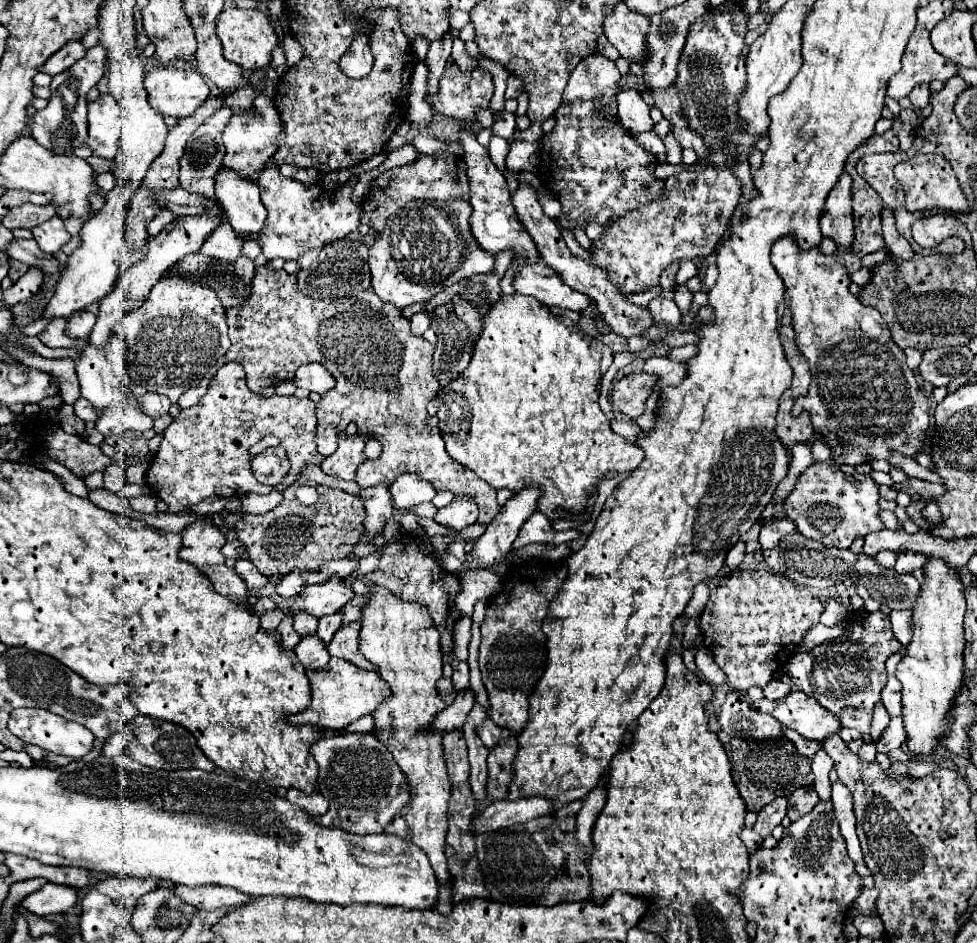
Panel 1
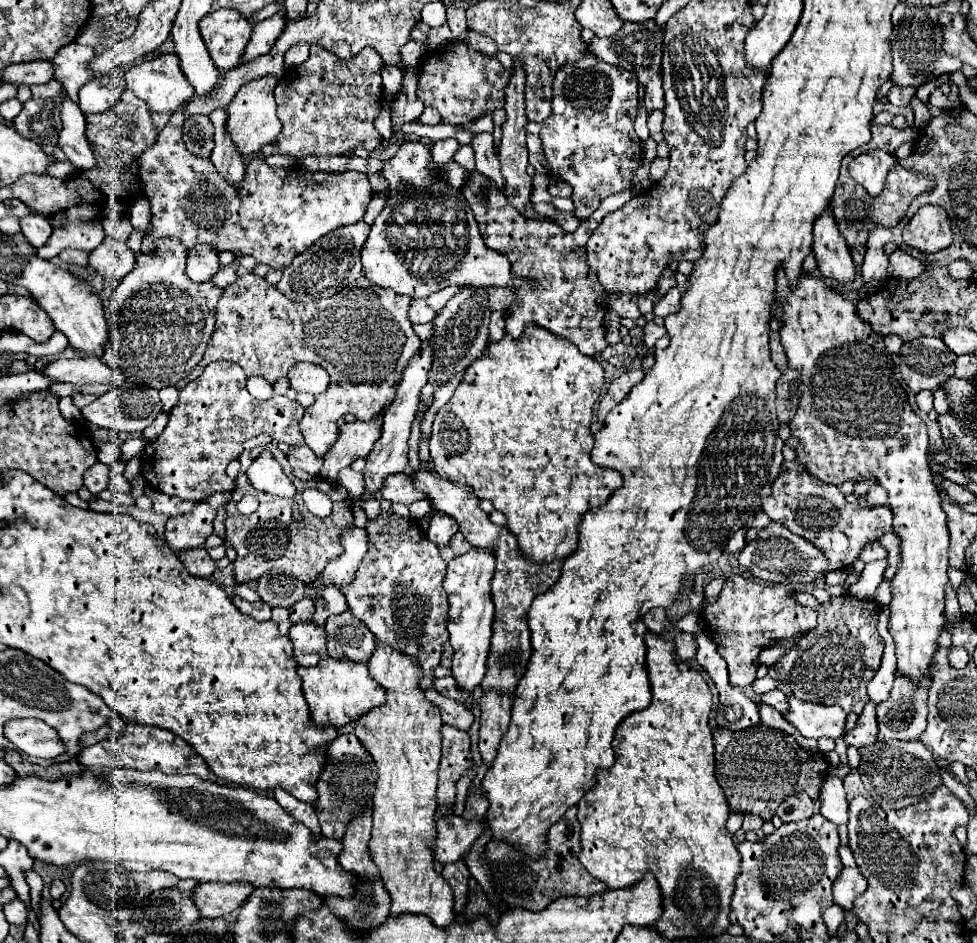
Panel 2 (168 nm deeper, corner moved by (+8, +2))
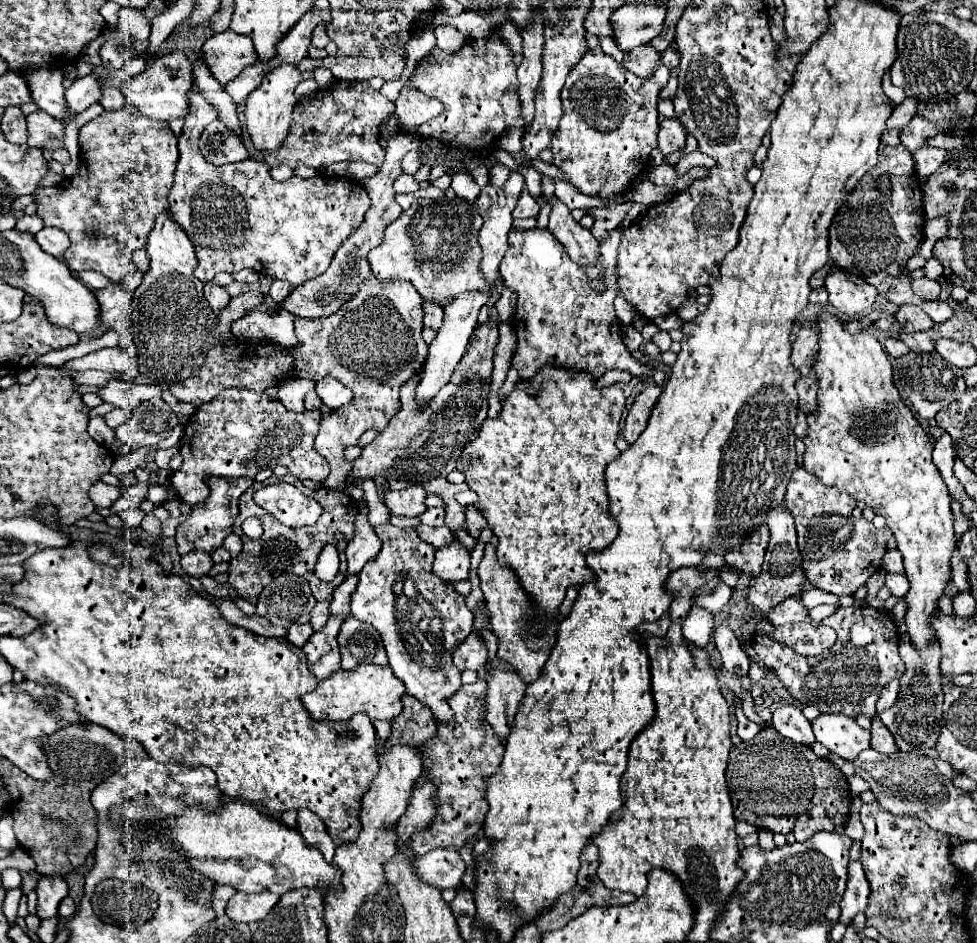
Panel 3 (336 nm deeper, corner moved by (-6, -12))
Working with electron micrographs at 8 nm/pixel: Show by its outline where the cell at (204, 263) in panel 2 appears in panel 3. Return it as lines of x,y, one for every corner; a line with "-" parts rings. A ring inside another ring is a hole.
212,282
204,284
204,298
206,298
208,304
210,304
212,308
216,308
216,310
226,308
228,302
230,302
228,292
226,292
222,286
216,286
216,284
212,284

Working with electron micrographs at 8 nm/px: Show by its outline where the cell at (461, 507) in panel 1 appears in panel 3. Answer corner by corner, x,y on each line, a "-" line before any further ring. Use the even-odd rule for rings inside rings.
450,542
442,550
436,550
436,560
434,560
432,570
446,584
456,584
460,580
468,580
470,554
462,544

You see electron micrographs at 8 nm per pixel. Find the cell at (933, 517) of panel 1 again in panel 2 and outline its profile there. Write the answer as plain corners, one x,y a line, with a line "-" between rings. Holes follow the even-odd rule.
780,266
778,268
778,274
776,274
776,320
782,322
780,326
780,340
782,340
782,346
786,350
786,356
788,356
788,364
796,370
800,370
800,380
794,380
794,388
792,392
798,396
798,410
796,410
796,416
792,418
790,422
790,430
792,430
792,436
796,436
800,440
798,448
796,448
796,460
800,464
804,464
808,468
810,474
814,474
818,480
822,482
828,482
828,484
836,484
840,486
842,480
874,480
876,484
884,486
888,490
888,502
886,506
894,512
894,524
892,524
892,530
900,536
902,544
902,564
892,580
892,602
890,602
890,634
896,642
896,658
898,658
898,674
900,676
906,676
908,680
914,680
914,684
920,684
920,680
926,680
930,678
930,666
932,666
932,660
934,660
934,654
938,652
938,636
940,632
944,630
944,624
946,624
946,612
944,612
944,602
946,602
946,584
948,584
948,528
946,528
946,516
944,516
944,510
940,506
940,498
938,498
938,488
934,486
932,482
932,472
930,472
930,466
928,466
928,434
926,434
926,424
922,422
920,416
914,414
914,410
910,408
908,404
908,394
906,390
902,388
900,380
894,376
894,362
892,362
892,356
888,352
882,352
886,350
884,348
884,336
874,332
872,326
864,320
860,320
858,312
856,312
856,306
854,302
850,302
848,298
842,296
840,290
828,286
822,278
818,276
810,276
810,274
804,274
798,276
798,282
796,286
790,286
788,282
788,276
784,272
784,268

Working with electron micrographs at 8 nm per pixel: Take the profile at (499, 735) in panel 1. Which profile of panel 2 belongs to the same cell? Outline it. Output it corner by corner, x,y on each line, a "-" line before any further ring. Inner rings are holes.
380,512
378,520
374,520
374,522
368,520
366,532
368,532
368,554
364,556
360,568
356,570
354,580
344,588
344,596
350,606
350,612
358,620
362,620
380,642
386,642
392,648
418,658
418,662
426,674
424,680
420,682
420,688
426,692
426,698
440,708
442,722
468,732
474,722
472,710
462,706
458,700
440,696
432,686
432,668
440,664
444,642
448,642
448,628
446,628
448,626
448,594
444,592
446,562
440,558
436,544
428,542
428,538
424,536
424,532
416,520
404,520
396,514
388,516
386,512

